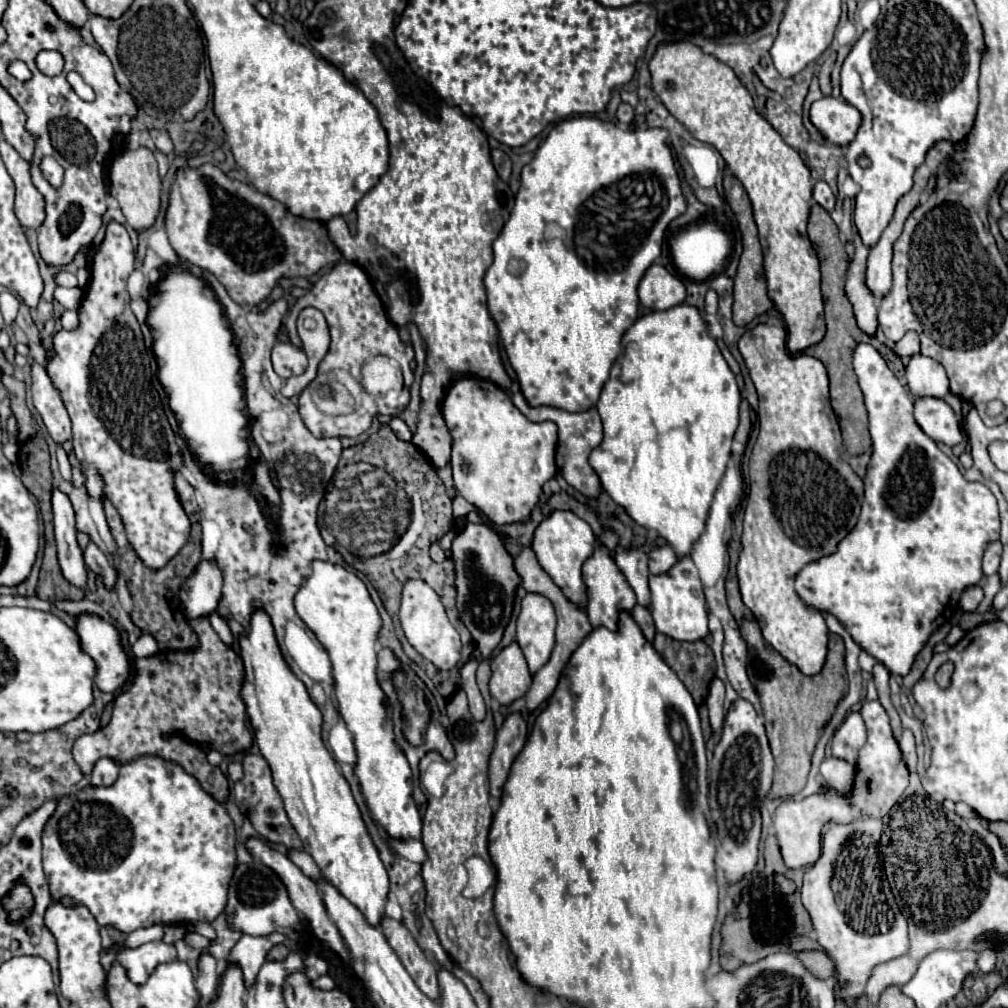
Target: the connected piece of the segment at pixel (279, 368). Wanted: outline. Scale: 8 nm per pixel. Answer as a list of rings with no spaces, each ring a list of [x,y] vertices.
[[[283,342],[275,344],[275,348],[271,352],[271,360],[273,360],[275,372],[281,378],[291,378],[291,376],[303,374],[305,366],[307,366],[305,352],[293,344],[283,344]]]

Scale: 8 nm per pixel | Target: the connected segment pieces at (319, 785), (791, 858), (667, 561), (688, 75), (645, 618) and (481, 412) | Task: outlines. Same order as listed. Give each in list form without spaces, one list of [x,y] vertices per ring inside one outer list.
[[[263,608],[253,610],[249,628],[237,640],[245,666],[241,698],[255,732],[255,742],[271,766],[273,784],[285,804],[285,812],[305,852],[311,854],[325,880],[355,904],[367,922],[379,926],[385,916],[389,878],[365,828],[359,806],[353,800],[351,788],[321,740],[321,712],[305,684],[287,666],[271,618]]]
[[[879,700],[863,702],[861,716],[867,726],[867,742],[859,750],[857,774],[853,780],[853,788],[847,794],[837,790],[827,790],[823,794],[811,794],[803,800],[785,800],[775,810],[773,826],[777,832],[777,840],[781,846],[783,860],[789,868],[805,868],[807,864],[815,864],[821,856],[821,828],[825,824],[849,824],[863,818],[885,818],[889,810],[897,804],[899,796],[905,792],[909,784],[909,770],[905,766],[899,744],[891,732],[889,716]]]
[[[659,546],[649,552],[649,570],[651,574],[665,574],[677,562],[677,556],[671,546]]]
[[[665,42],[657,46],[649,62],[651,70],[651,86],[659,100],[667,106],[667,110],[701,142],[715,146],[725,158],[727,166],[733,174],[743,182],[751,206],[755,224],[759,228],[759,238],[763,244],[765,256],[765,274],[769,296],[773,298],[777,310],[783,314],[787,326],[787,348],[791,354],[803,352],[805,348],[817,344],[825,336],[825,314],[823,314],[823,296],[821,293],[821,271],[816,252],[807,236],[807,220],[809,220],[809,200],[813,194],[811,172],[801,160],[801,156],[783,142],[779,132],[755,110],[753,98],[743,82],[737,78],[733,68],[719,62],[715,56],[705,54],[693,42]]]
[[[635,604],[635,608],[633,608],[633,612],[631,612],[631,614],[633,614],[635,622],[641,626],[641,630],[643,630],[645,638],[653,640],[653,636],[655,636],[655,624],[653,624],[653,618],[651,618],[651,610],[649,610],[647,606]]]
[[[459,378],[443,398],[441,414],[453,438],[451,468],[455,488],[495,524],[525,520],[537,506],[541,486],[557,472],[553,422],[531,422],[497,384],[481,378]]]

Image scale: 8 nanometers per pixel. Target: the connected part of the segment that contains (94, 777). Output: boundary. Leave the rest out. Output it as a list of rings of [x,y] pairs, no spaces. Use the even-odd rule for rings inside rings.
[[[101,758],[89,776],[89,784],[91,786],[111,786],[117,780],[117,770],[119,768],[113,760]]]

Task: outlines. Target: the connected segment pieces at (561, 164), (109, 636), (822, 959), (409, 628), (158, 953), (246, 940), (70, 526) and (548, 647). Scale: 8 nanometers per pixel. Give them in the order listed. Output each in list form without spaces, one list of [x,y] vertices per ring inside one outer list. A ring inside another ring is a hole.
[[[577,116],[577,118],[567,118],[559,122],[549,132],[545,142],[537,148],[533,160],[523,166],[521,186],[515,196],[515,206],[511,210],[509,220],[505,222],[505,232],[501,230],[499,238],[493,242],[493,264],[487,268],[487,274],[485,274],[489,312],[493,320],[497,322],[501,342],[505,346],[505,352],[509,356],[513,370],[517,372],[521,392],[525,394],[525,398],[529,398],[529,402],[533,402],[533,406],[547,404],[547,406],[557,406],[569,412],[577,412],[577,410],[587,410],[589,406],[597,404],[603,384],[607,382],[609,372],[621,352],[621,336],[637,318],[639,280],[643,278],[645,270],[659,258],[665,228],[669,226],[671,220],[681,216],[685,210],[687,210],[687,202],[681,190],[681,180],[677,174],[673,148],[669,144],[669,132],[665,128],[621,130],[613,122],[605,122],[593,116]],[[549,222],[559,224],[563,228],[561,238],[545,238],[545,224]]]
[[[83,612],[83,614],[79,614],[77,620],[75,620],[75,632],[77,632],[77,636],[79,636],[81,650],[83,650],[85,654],[89,654],[89,656],[93,658],[95,666],[97,666],[97,676],[95,676],[97,688],[99,688],[101,692],[113,692],[113,694],[119,692],[119,690],[123,688],[123,684],[129,680],[131,670],[133,670],[131,658],[129,658],[129,654],[125,652],[125,648],[123,648],[123,644],[121,644],[121,632],[119,632],[119,628],[117,628],[113,622],[101,618],[101,616],[97,616],[97,614]]]
[[[811,950],[811,952],[797,952],[797,956],[801,958],[803,966],[805,966],[813,976],[817,976],[817,978],[821,978],[821,980],[835,976],[833,960],[831,960],[825,952]]]
[[[407,580],[403,584],[403,602],[399,608],[399,620],[409,644],[433,662],[439,670],[451,670],[461,658],[461,640],[453,624],[449,622],[439,594],[425,580]]]
[[[163,940],[147,942],[137,948],[129,948],[125,942],[115,942],[111,950],[117,952],[115,960],[125,968],[127,978],[137,986],[143,986],[159,964],[177,960],[175,946],[165,944]]]
[[[279,932],[277,934],[269,934],[269,936],[243,934],[243,938],[233,946],[229,958],[233,958],[233,962],[241,962],[247,986],[253,982],[253,978],[257,976],[257,970],[267,960],[267,952],[275,944],[281,944],[283,940],[285,940],[285,936],[279,934]]]
[[[53,488],[51,502],[53,502],[53,524],[61,570],[73,586],[87,588],[87,568],[83,562],[83,550],[77,544],[75,512],[69,502],[69,496],[59,488]]]
[[[529,592],[521,600],[517,616],[517,642],[527,658],[531,674],[535,674],[547,660],[555,646],[555,608],[543,594]]]

